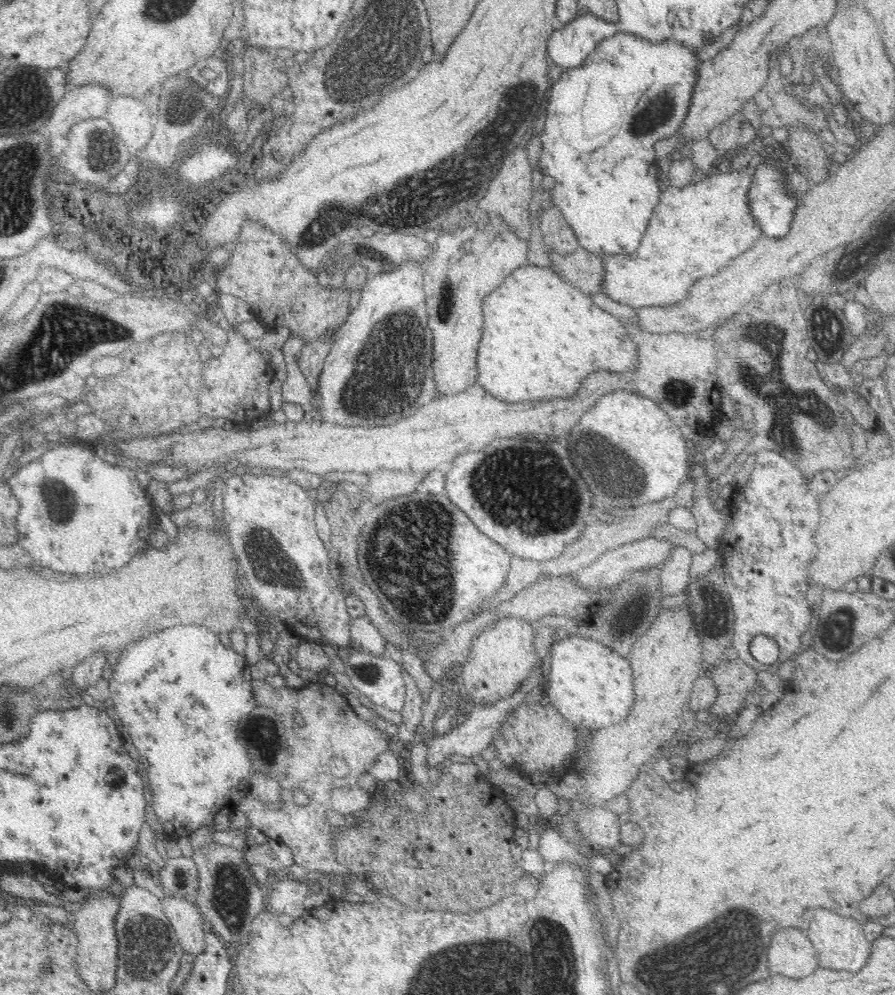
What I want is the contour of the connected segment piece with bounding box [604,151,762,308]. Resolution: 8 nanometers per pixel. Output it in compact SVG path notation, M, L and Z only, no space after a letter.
M757 151L744 156L748 156L748 168L741 160L728 174L712 172L716 176L684 186L682 190L670 186L660 194L640 248L630 258L604 258L604 294L608 298L640 308L674 304L696 280L714 276L726 262L752 246L760 230L748 208L748 192L762 157Z

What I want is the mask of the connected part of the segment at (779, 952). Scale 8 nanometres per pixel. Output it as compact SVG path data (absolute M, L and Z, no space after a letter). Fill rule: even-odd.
M778 930L772 936L772 944L768 948L768 964L770 970L790 976L804 978L810 976L818 968L818 958L814 946L806 938L802 930ZM802 964L802 974L800 974Z

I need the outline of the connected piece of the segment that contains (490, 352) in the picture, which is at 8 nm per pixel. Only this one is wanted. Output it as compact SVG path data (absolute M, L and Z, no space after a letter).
M524 266L514 270L500 286L510 290L496 290L484 298L484 334L477 352L478 384L492 396L504 402L526 402L564 398L576 394L580 382L596 370L628 372L636 366L636 346L618 318L600 310L588 294L576 290L550 268Z

